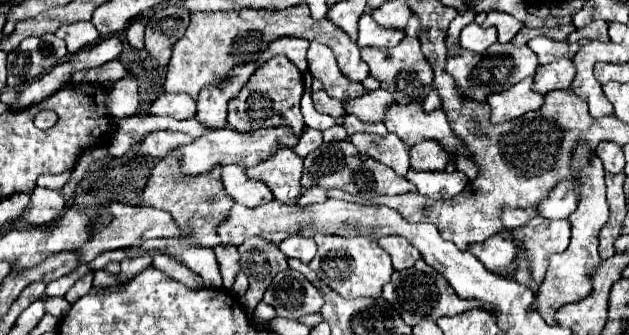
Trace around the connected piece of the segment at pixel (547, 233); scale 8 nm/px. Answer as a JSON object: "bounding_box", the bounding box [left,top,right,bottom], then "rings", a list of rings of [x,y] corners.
{"bounding_box":[514,216,570,284],"rings":[[[536,216],[528,224],[514,230],[514,240],[518,240],[526,250],[526,256],[530,258],[532,276],[540,284],[546,274],[548,256],[560,254],[568,248],[570,222]]]}

